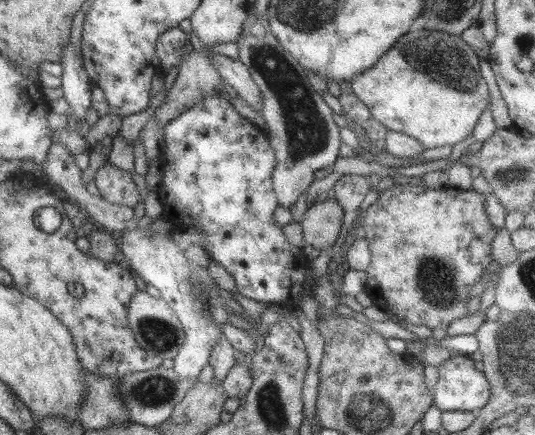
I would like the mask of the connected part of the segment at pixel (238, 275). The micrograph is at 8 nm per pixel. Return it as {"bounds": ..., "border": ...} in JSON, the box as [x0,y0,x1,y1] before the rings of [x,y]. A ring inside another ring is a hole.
{"bounds":[155,95,365,313],"border":[[[220,95],[202,97],[195,105],[179,113],[163,127],[163,151],[165,165],[161,168],[160,182],[155,191],[163,191],[164,208],[159,220],[174,233],[187,231],[191,227],[199,228],[205,235],[205,243],[201,245],[211,260],[223,267],[232,277],[238,293],[253,301],[270,302],[282,307],[299,307],[303,295],[313,299],[316,313],[333,313],[343,302],[339,295],[354,297],[365,291],[365,272],[348,269],[343,283],[343,290],[337,294],[333,290],[327,273],[321,278],[313,278],[311,264],[303,254],[302,247],[291,245],[281,232],[281,227],[273,223],[273,210],[278,206],[273,191],[271,172],[275,166],[273,149],[267,145],[267,137],[259,129],[241,117],[230,101]]]}

